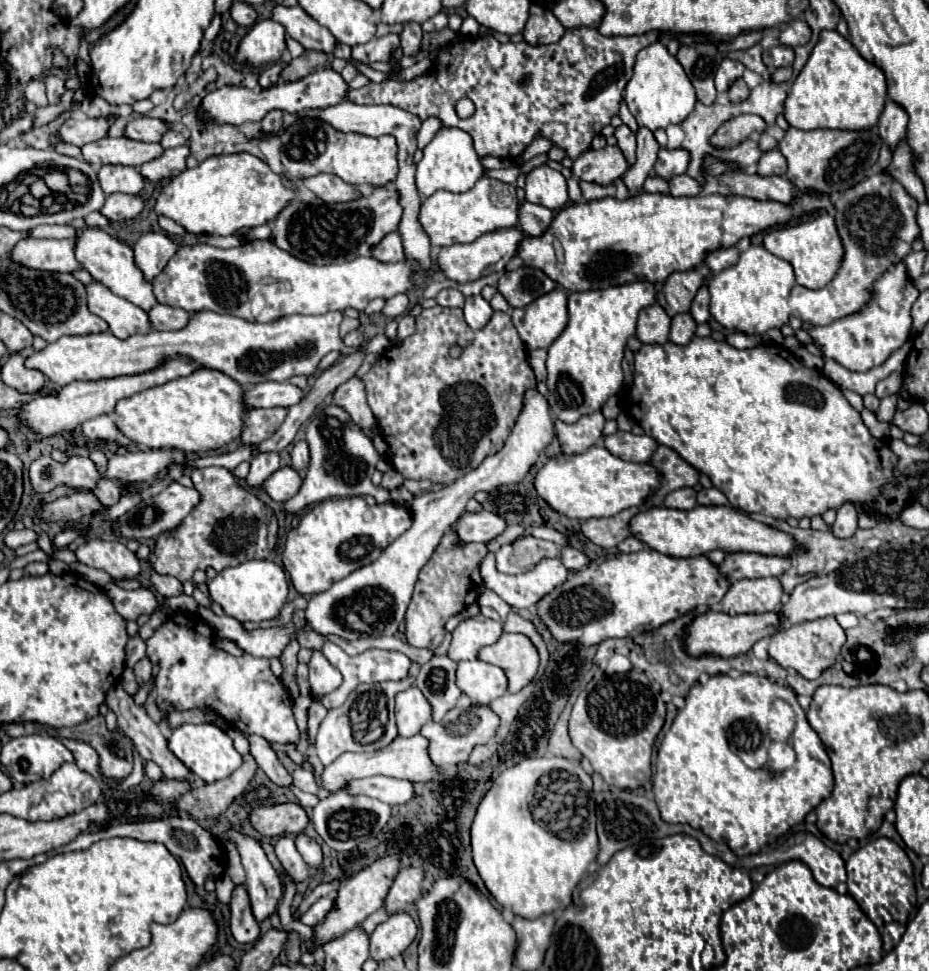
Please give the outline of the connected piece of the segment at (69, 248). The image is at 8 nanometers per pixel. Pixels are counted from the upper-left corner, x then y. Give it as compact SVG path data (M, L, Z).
M76 237L72 239L24 239L20 241L10 257L26 265L30 269L40 269L40 271L58 271L58 273L74 273L82 269L74 255L74 243Z

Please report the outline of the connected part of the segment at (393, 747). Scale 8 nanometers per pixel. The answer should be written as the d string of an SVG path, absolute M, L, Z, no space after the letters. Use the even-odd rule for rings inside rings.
M414 735L414 737L396 737L390 745L372 751L372 753L344 753L340 755L332 765L324 767L322 781L328 791L342 791L344 785L352 779L362 779L362 777L374 777L374 775L388 775L396 779L406 779L412 783L428 783L438 777L438 767L430 763L430 755L426 751L428 743L424 735Z

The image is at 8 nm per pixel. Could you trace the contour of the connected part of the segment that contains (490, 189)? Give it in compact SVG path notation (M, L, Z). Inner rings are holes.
M482 177L476 185L466 193L450 193L436 191L434 195L422 199L422 207L418 213L418 221L426 231L432 247L448 247L454 243L472 243L484 233L496 231L500 227L514 227L518 223L518 199L514 187Z

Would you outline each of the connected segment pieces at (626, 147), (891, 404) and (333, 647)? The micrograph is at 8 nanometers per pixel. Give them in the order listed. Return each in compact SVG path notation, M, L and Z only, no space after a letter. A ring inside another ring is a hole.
M620 125L616 127L616 139L618 139L618 147L622 149L628 165L632 165L636 161L636 135L628 129L628 125Z
M890 395L890 397L884 397L880 401L880 407L876 411L876 417L880 421L890 421L892 415L894 415L894 411L896 411L896 395Z
M330 641L324 643L322 653L324 653L324 657L330 661L330 665L336 667L336 669L340 669L340 673L344 675L344 683L342 683L336 691L332 691L332 693L320 697L320 703L322 703L326 709L340 707L340 705L346 701L346 697L348 697L360 683L380 683L380 681L400 681L400 679L404 679L404 677L408 675L410 665L412 665L412 661L410 661L404 653L400 653L400 651L386 651L386 649L374 649L374 647L372 647L372 649L366 649L366 651L358 653L358 655L348 655L344 649L340 649L336 643L330 643Z

